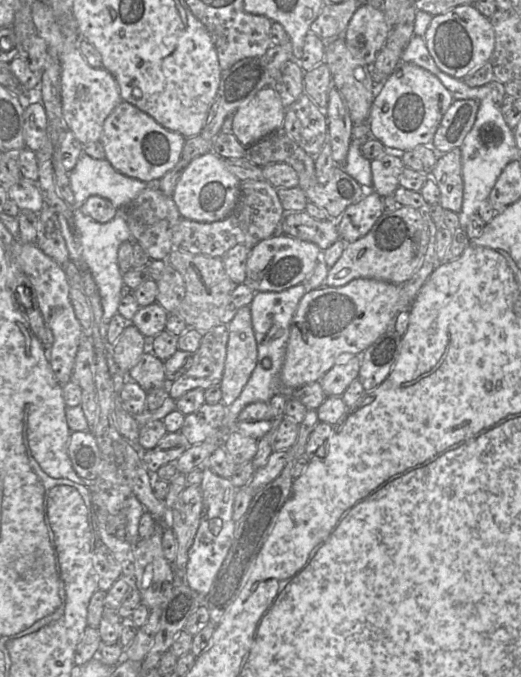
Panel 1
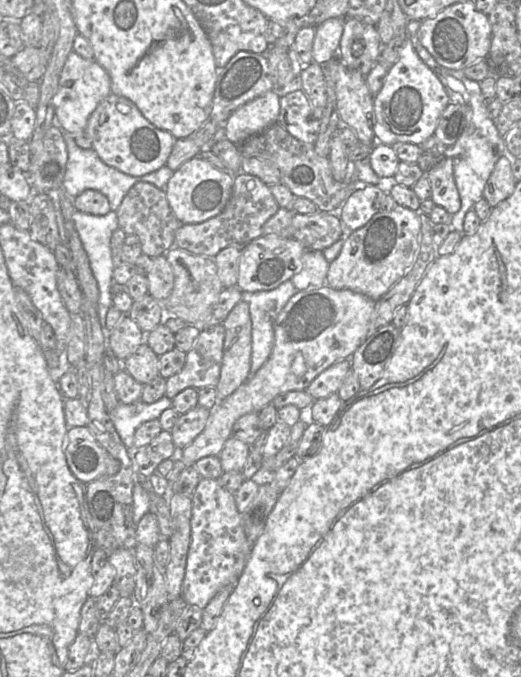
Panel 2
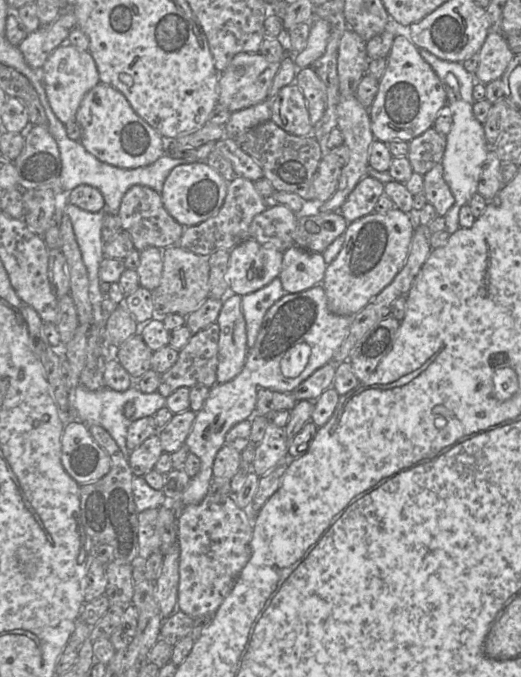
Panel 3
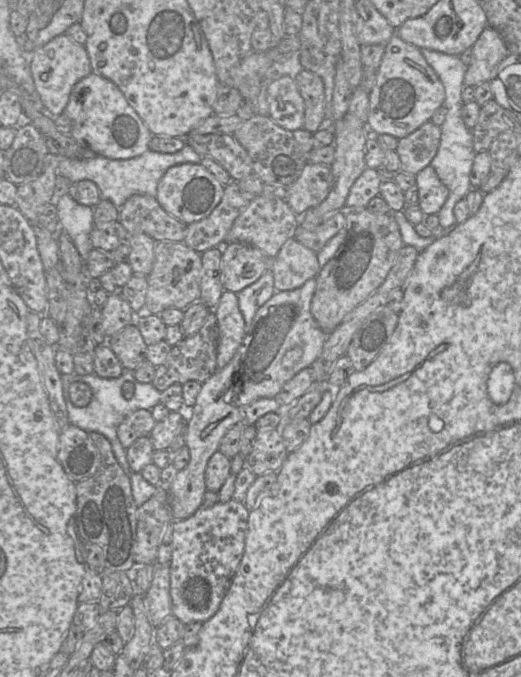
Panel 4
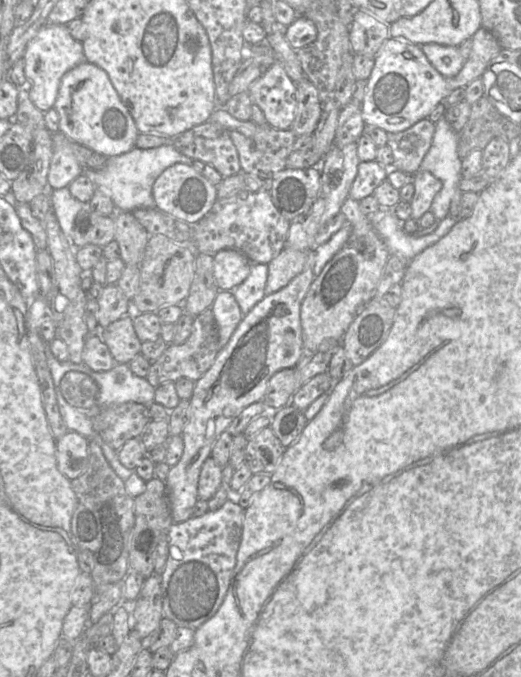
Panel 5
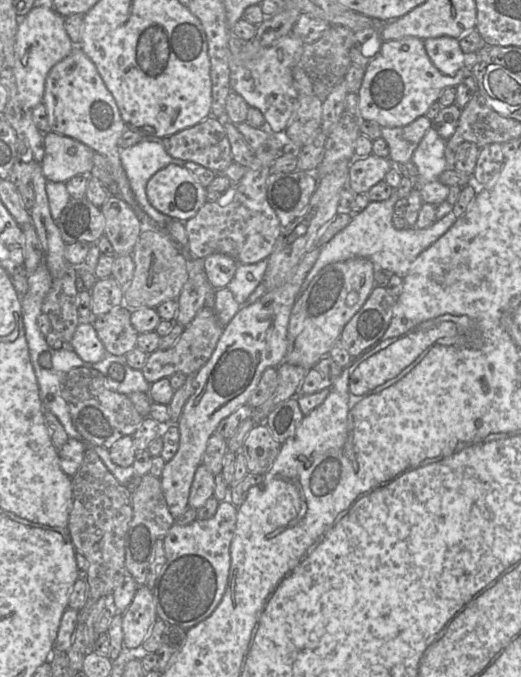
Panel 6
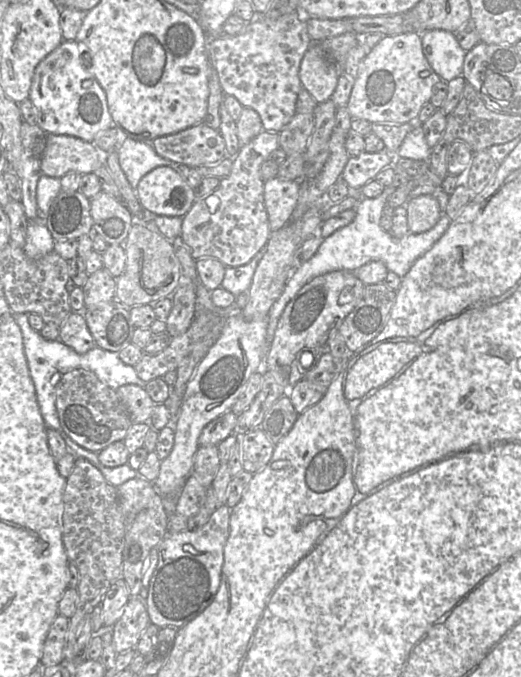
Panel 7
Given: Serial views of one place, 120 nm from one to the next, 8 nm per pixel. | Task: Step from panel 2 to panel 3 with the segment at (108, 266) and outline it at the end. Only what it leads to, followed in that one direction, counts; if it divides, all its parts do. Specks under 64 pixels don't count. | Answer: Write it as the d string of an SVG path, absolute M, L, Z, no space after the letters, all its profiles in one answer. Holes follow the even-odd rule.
M68 203L65 212L69 216L80 248L89 279L89 298L95 323L104 324L101 308L105 296L100 291L99 266L105 258L101 228L105 211L89 212Z

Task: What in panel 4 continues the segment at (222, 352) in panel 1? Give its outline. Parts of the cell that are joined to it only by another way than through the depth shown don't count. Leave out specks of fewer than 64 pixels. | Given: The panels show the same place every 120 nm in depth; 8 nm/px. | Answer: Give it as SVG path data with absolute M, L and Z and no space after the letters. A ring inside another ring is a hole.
M211 310L198 332L189 337L184 337L171 348L165 361L156 367L155 377L152 381L154 387L160 392L173 384L185 384L188 381L200 383L208 380L217 370L218 352L218 323L214 311Z

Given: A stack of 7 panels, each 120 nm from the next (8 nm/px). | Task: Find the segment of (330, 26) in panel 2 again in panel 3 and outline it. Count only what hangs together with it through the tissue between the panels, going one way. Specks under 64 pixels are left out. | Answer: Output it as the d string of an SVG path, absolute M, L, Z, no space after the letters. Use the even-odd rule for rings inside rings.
M314 17L306 48L302 52L294 53L293 55L293 60L296 64L296 76L300 69L310 67L313 62L324 54L330 33L329 22L322 18Z

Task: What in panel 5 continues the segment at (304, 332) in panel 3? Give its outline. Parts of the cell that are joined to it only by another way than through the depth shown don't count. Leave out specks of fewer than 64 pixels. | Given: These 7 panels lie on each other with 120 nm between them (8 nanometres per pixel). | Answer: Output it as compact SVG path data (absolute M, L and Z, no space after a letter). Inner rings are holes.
M307 264L303 271L285 287L259 301L238 324L228 343L220 349L210 369L195 382L190 398L189 420L181 434L184 451L179 462L172 466L165 480L170 513L174 523L181 523L192 517L198 500L198 480L204 461L211 456L212 448L228 425L247 406L262 401L270 378L278 371L296 366L304 355L302 327L300 320L301 304L314 280L312 265Z

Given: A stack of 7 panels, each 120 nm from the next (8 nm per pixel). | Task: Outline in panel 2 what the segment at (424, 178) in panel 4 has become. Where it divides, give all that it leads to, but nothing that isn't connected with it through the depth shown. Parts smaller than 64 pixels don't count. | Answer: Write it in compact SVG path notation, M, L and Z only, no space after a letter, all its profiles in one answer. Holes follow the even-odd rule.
M450 156L443 157L426 176L432 189L431 199L437 206L443 207L451 215L461 207L461 199L454 178L453 160Z

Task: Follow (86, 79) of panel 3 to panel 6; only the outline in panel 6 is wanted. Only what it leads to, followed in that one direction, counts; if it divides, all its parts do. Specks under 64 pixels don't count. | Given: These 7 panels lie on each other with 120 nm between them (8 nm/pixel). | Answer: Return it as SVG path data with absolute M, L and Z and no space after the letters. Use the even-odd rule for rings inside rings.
M33 6L27 15L19 18L14 46L13 75L18 94L29 109L43 102L45 82L54 65L71 54L75 44L71 41L64 26L64 17L51 6Z

